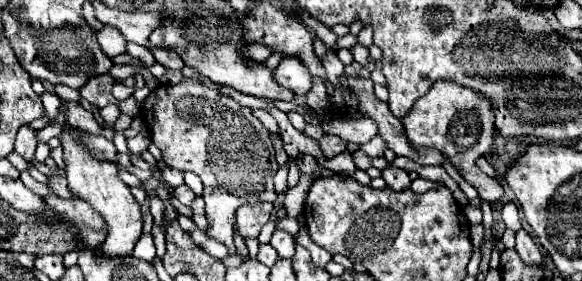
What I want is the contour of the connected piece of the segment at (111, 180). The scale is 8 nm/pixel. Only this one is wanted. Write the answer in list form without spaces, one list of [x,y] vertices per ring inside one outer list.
[[[68,129],[62,133],[62,147],[64,147],[64,163],[66,163],[66,181],[70,193],[88,203],[106,223],[106,239],[96,247],[98,255],[104,257],[128,257],[132,255],[132,249],[136,241],[142,235],[142,217],[138,211],[136,199],[130,195],[128,185],[118,177],[118,167],[108,161],[96,161],[90,157],[90,153],[80,145],[80,141],[72,141]]]

